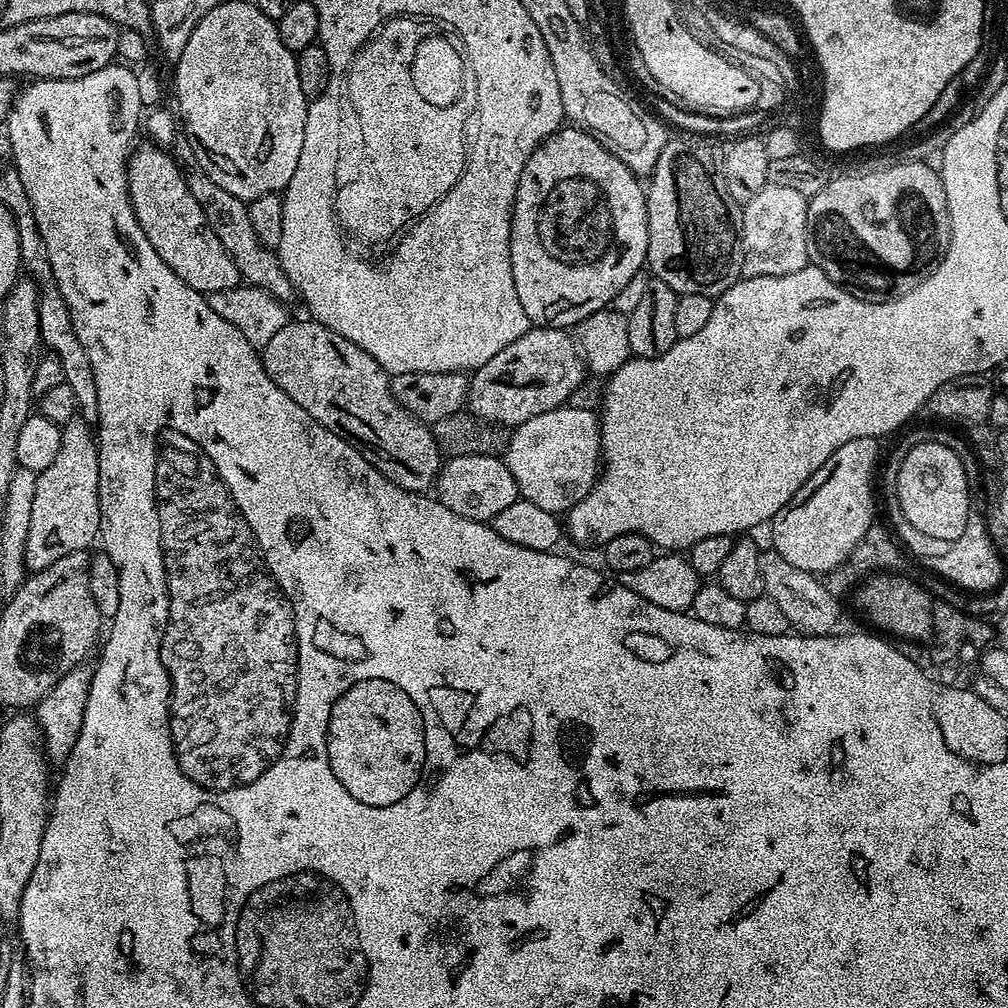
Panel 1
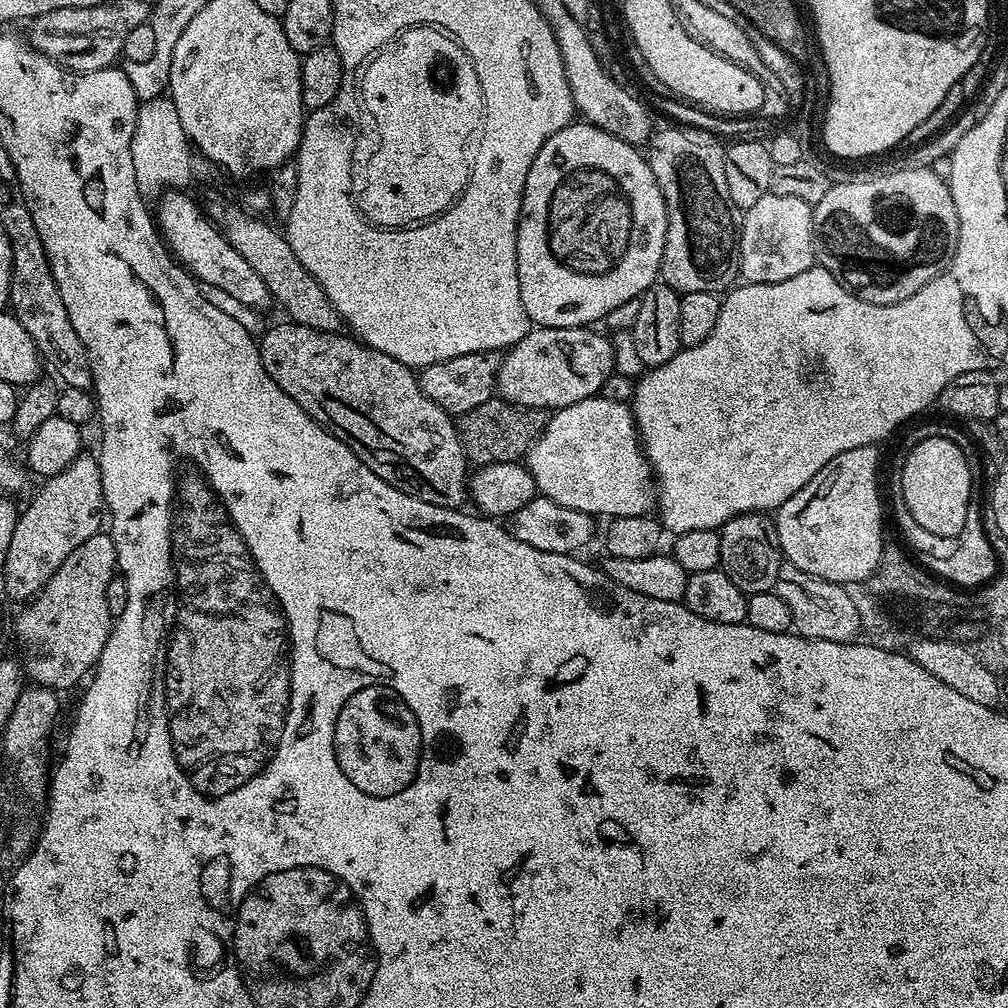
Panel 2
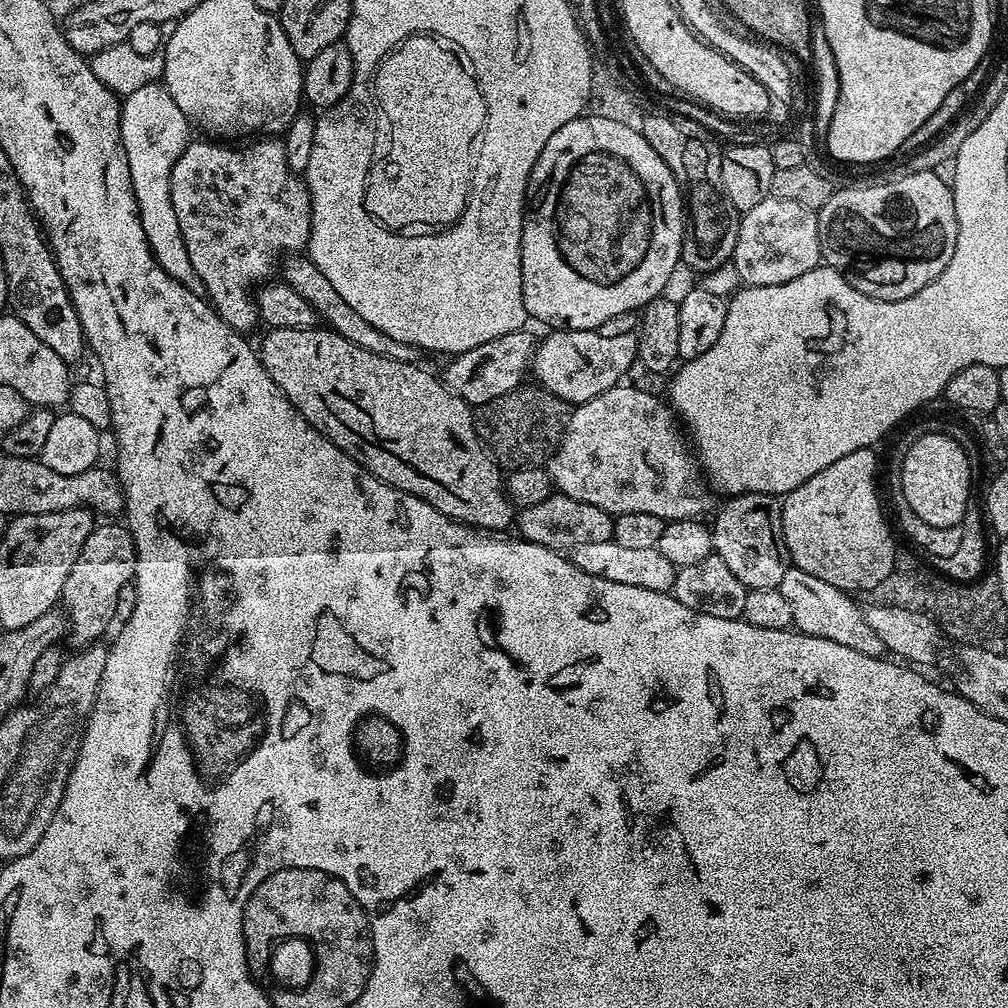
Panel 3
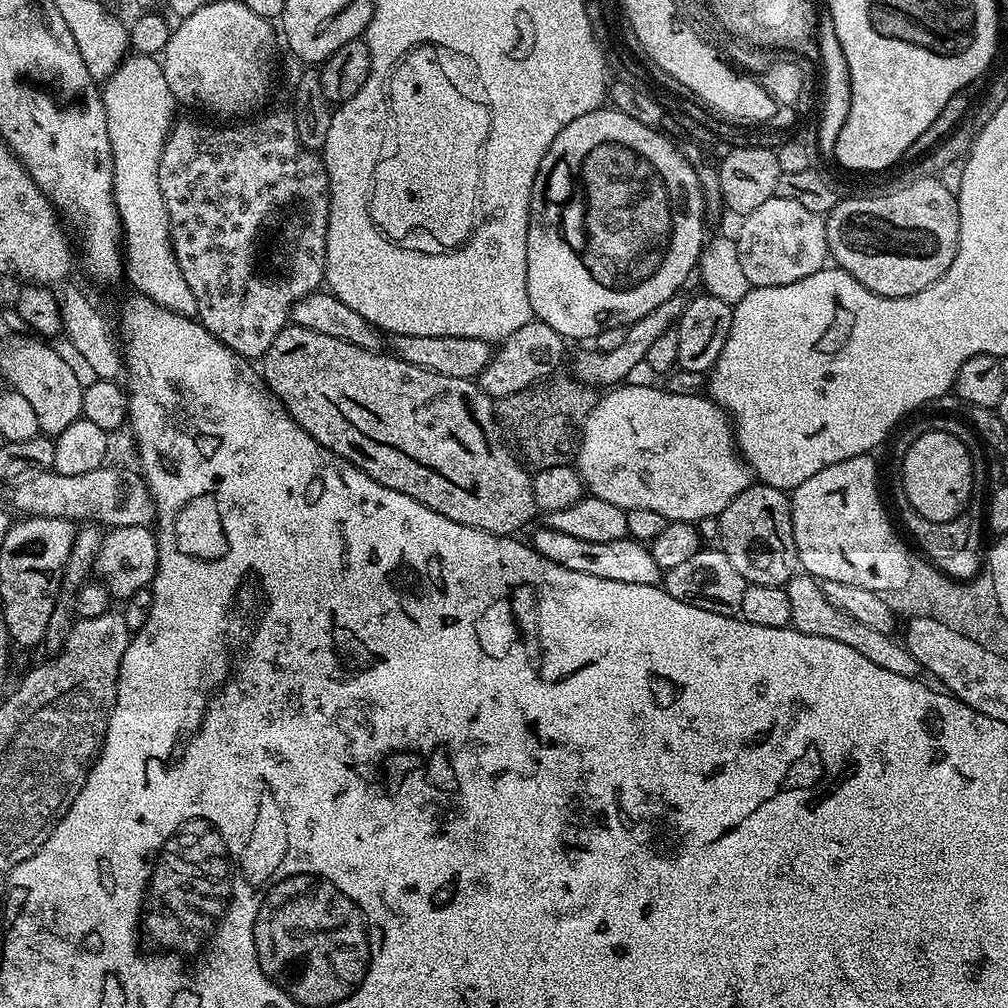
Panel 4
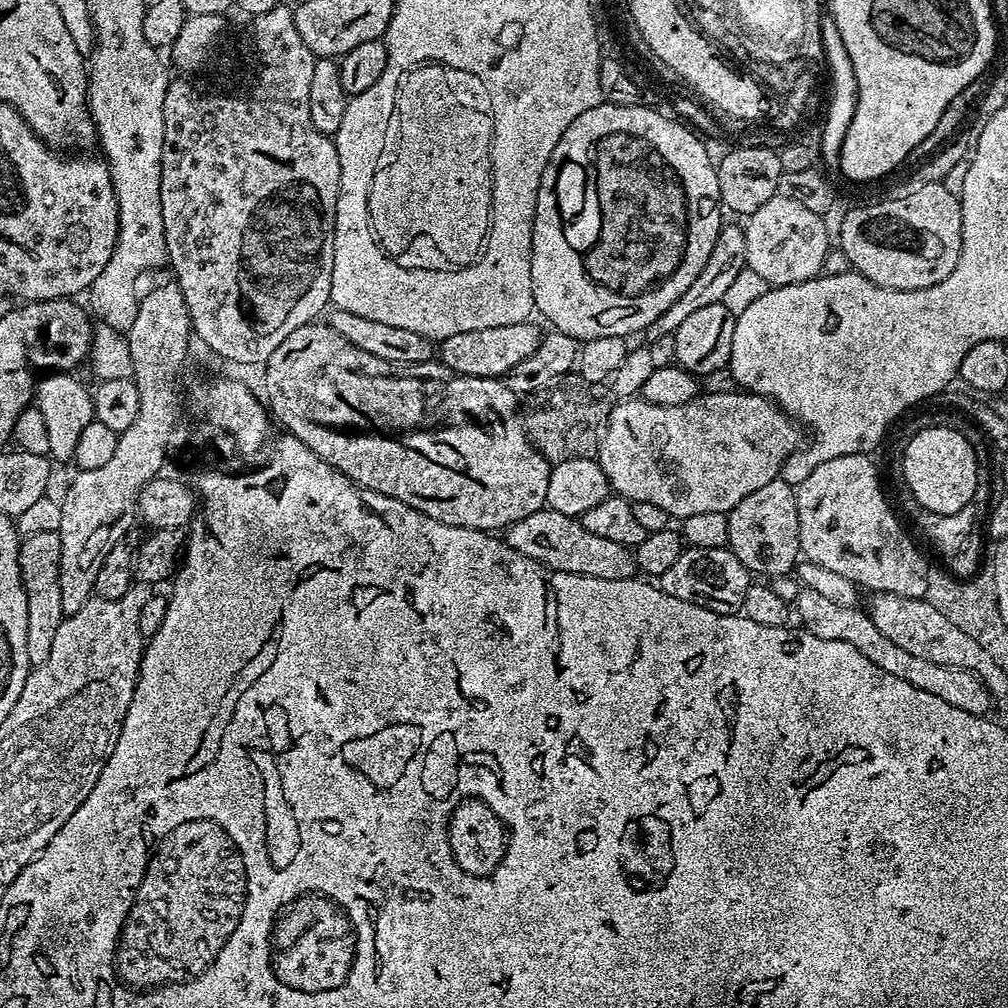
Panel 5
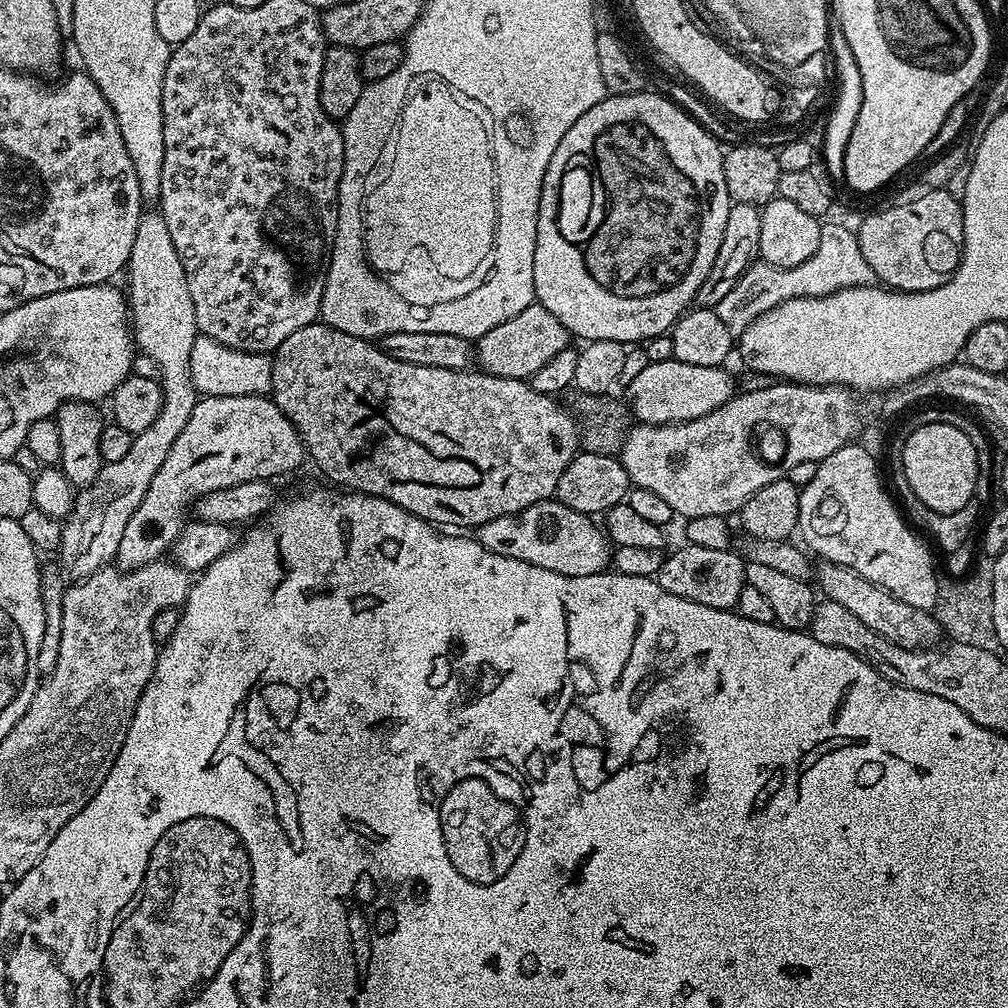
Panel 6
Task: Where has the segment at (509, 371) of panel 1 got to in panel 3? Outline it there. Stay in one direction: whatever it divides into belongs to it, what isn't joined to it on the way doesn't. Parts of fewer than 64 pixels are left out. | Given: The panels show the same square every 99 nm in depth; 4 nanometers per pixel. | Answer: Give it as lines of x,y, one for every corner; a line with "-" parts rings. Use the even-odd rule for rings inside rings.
552,330
547,333
545,340
541,339
536,345
536,355
533,356
530,365
531,371
536,372
535,379
541,388
550,390
558,398
562,398
569,406
584,404
590,398
598,398
606,390
616,387
627,377
630,370
630,362
637,360
636,351
638,342
637,333
618,334
615,338
602,338
595,330

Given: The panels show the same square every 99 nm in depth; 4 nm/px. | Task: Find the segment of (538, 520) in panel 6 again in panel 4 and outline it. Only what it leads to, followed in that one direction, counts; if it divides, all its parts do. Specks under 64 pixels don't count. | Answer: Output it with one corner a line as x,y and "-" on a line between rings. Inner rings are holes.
541,526
530,537
530,543
534,551
542,554
542,558
550,558
550,562
558,562
558,566
566,566
566,570
594,574
594,578
610,578
610,582
638,582
638,586
660,584
662,580
662,569
658,562
654,562
651,547
631,538
618,542
582,542
582,538
573,538
570,534

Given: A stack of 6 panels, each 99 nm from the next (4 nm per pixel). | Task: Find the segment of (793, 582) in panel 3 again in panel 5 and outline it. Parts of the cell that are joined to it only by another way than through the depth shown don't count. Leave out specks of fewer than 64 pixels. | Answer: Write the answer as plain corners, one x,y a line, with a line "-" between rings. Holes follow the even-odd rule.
801,587
794,601
794,616
799,627
805,632
814,634
814,638
830,638
830,642
850,642
858,654
870,658
874,666
882,666
886,674
894,674
894,678
902,678
902,682
910,682
910,686
918,686
918,690
926,690
926,694
934,694
942,698
942,702
950,702
950,706
958,706
958,710
966,710
975,716
985,715
989,710
990,693
985,684
973,672
954,666
942,666
938,662
926,662
926,658
918,658
907,650
901,650
890,638
878,631
878,626
870,619
863,607
838,606
823,594

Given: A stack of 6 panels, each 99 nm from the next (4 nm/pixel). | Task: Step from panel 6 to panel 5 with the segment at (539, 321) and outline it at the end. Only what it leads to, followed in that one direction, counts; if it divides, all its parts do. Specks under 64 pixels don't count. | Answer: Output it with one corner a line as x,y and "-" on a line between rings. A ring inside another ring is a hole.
532,322
490,326
486,330
462,330
462,334
450,334
450,338
439,341
438,360
450,371
470,378
504,378
518,362
526,362
526,358
538,350
541,335
541,329
536,329

